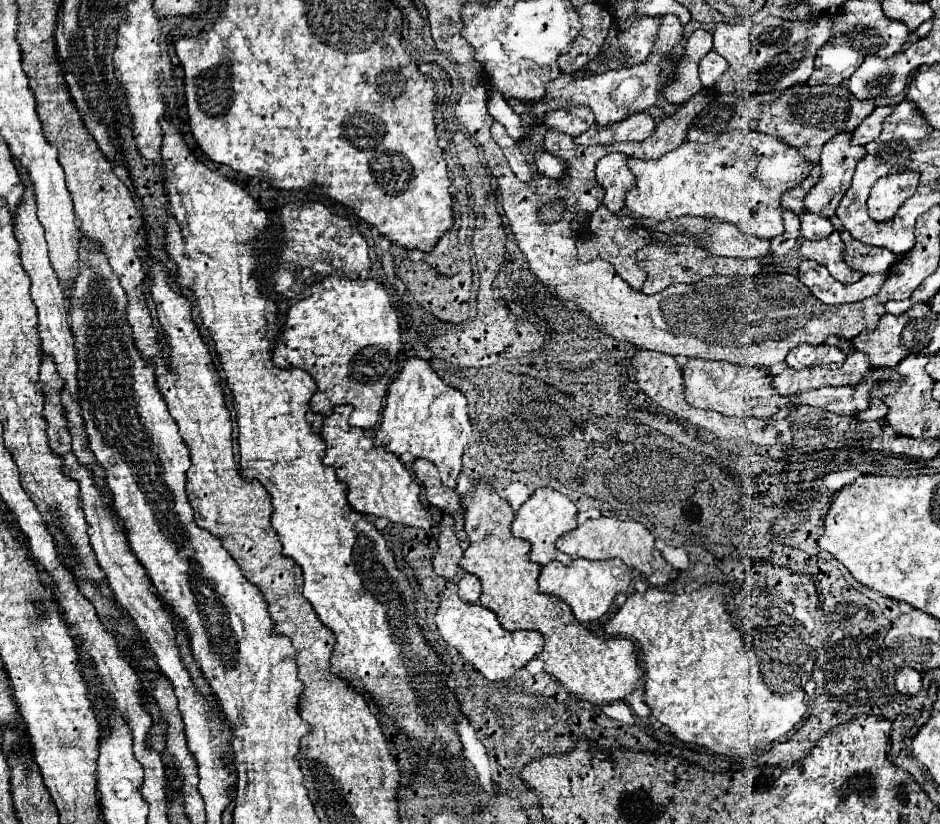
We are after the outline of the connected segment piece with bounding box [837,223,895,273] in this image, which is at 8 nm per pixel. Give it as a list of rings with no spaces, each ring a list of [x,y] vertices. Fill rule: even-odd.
[[[837,223],[837,229],[841,233],[841,239],[845,239],[845,243],[847,243],[847,255],[845,255],[847,265],[851,265],[853,269],[857,269],[861,273],[887,273],[889,271],[889,267],[895,261],[895,255],[889,249],[883,249],[883,247],[855,249],[851,245],[853,237],[839,223]]]

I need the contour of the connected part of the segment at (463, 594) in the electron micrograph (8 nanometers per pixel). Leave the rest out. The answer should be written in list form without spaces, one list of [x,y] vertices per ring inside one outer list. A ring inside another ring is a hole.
[[[465,579],[465,583],[461,583],[459,597],[467,603],[477,603],[479,595],[477,595],[477,587],[473,587],[473,579]]]

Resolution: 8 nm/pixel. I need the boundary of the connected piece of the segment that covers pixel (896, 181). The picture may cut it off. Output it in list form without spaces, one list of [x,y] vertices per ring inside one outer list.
[[[915,171],[891,173],[881,177],[871,189],[871,199],[867,201],[869,213],[877,221],[889,221],[919,187],[919,175]]]

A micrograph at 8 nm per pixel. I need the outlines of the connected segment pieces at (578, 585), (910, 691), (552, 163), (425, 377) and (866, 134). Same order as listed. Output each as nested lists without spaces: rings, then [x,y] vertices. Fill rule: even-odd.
[[[573,559],[571,565],[563,565],[555,561],[555,563],[547,563],[537,579],[539,593],[557,595],[559,599],[563,599],[581,623],[603,617],[609,611],[615,595],[627,591],[629,583],[631,583],[631,569],[619,559],[607,559],[607,561]]]
[[[909,667],[895,671],[895,689],[905,695],[917,695],[921,689],[921,675]]]
[[[535,153],[535,167],[539,173],[551,179],[561,179],[561,175],[565,175],[565,163],[551,153]]]
[[[407,359],[403,371],[397,375],[397,379],[389,387],[387,395],[387,405],[383,409],[383,421],[379,425],[379,431],[375,435],[375,445],[385,447],[387,451],[395,453],[401,457],[403,453],[411,453],[413,457],[421,457],[431,461],[439,473],[443,475],[443,485],[445,487],[455,487],[457,485],[457,475],[461,471],[461,455],[471,437],[471,421],[467,413],[467,399],[461,391],[445,385],[437,373],[431,369],[431,365],[423,359]]]
[[[877,107],[855,131],[853,131],[853,139],[851,143],[853,145],[867,145],[871,143],[873,139],[879,137],[881,133],[881,125],[883,125],[883,119],[887,115],[893,113],[893,107]]]

